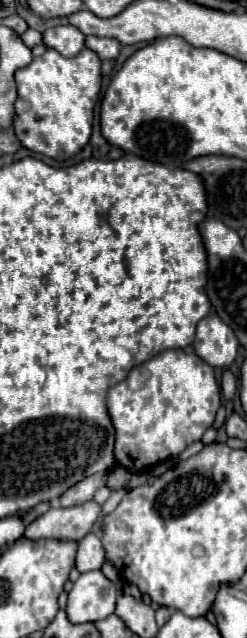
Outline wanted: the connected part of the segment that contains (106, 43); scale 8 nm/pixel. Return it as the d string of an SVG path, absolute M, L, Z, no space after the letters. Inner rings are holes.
M87 36L85 46L91 48L93 52L97 52L101 60L117 58L117 56L119 56L119 50L121 50L121 44L119 44L115 38L97 38L97 36Z

